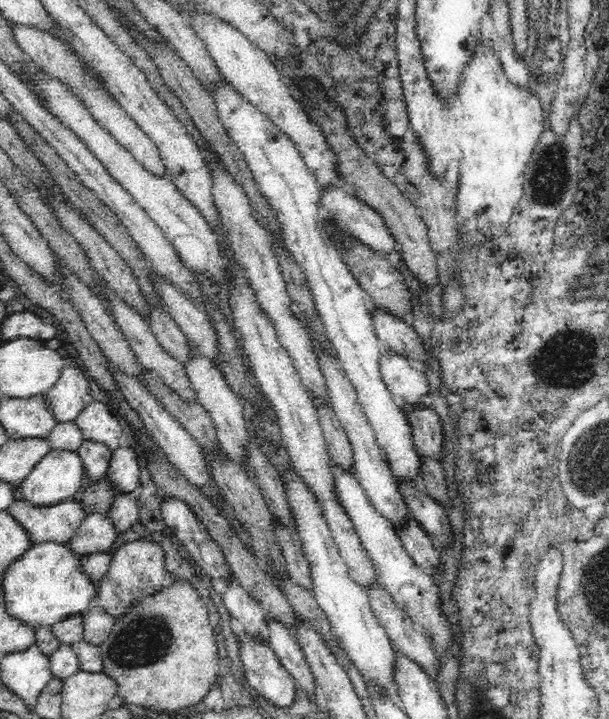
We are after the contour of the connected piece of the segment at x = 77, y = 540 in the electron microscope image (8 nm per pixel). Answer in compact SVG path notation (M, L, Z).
M94 512L84 517L69 545L77 556L92 552L108 552L117 544L119 535L108 513Z

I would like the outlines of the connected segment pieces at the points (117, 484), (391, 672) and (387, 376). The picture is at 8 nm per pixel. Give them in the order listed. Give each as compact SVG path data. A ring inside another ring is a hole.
M129 446L114 448L106 476L115 488L116 494L128 495L136 490L139 475L140 466L136 451Z
M294 468L286 470L284 491L286 501L292 507L290 511L294 513L300 546L310 565L313 595L319 608L327 615L327 620L344 645L345 653L358 668L359 673L364 678L372 678L378 686L382 686L384 694L396 696L396 690L399 690L396 681L396 656L390 637L373 614L366 591L350 578L350 571L347 570L346 563L331 539L331 532L320 505L316 503L315 496L308 491L308 486L304 485Z
M394 351L382 352L380 356L382 382L394 398L407 406L425 406L428 380L423 370L412 368L408 360Z

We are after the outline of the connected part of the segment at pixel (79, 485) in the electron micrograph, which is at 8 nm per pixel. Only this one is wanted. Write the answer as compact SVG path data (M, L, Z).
M53 449L42 457L36 468L20 483L20 492L22 501L36 506L48 506L59 504L62 500L77 498L85 484L85 469L79 454L70 450Z

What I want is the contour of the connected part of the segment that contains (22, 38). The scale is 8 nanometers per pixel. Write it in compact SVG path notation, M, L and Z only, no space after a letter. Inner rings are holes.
M10 23L14 37L17 38L18 46L21 46L22 51L26 52L28 58L36 64L36 66L59 81L68 85L74 95L82 100L84 107L92 114L92 118L97 121L97 124L106 130L118 144L122 145L140 164L144 165L144 169L156 177L165 178L165 166L158 152L157 146L152 140L138 127L138 124L128 116L128 113L121 107L121 104L114 97L104 90L96 81L95 78L89 76L86 67L78 61L78 56L72 54L72 48L68 47L60 39L57 39L49 32L43 32L32 26L21 26L20 24Z

